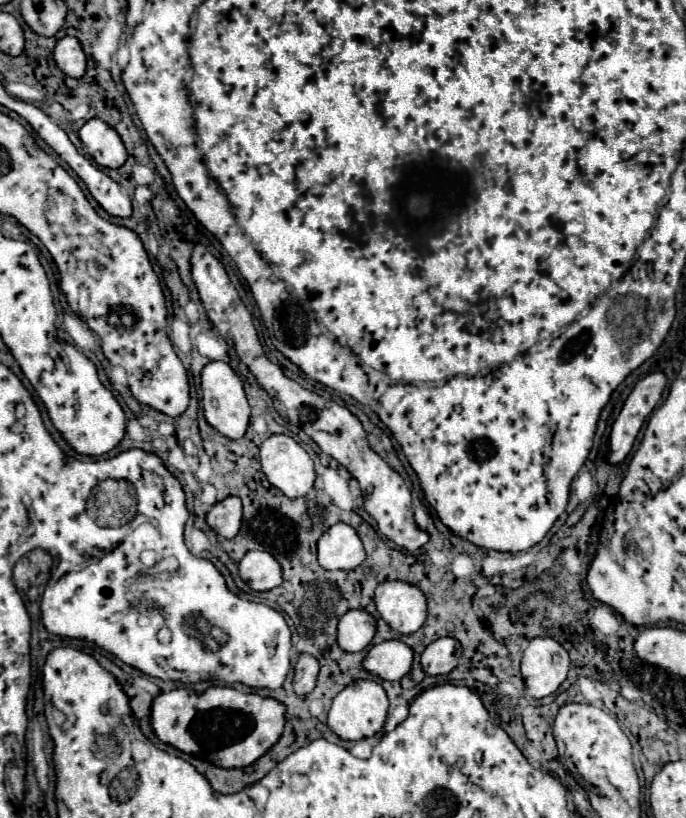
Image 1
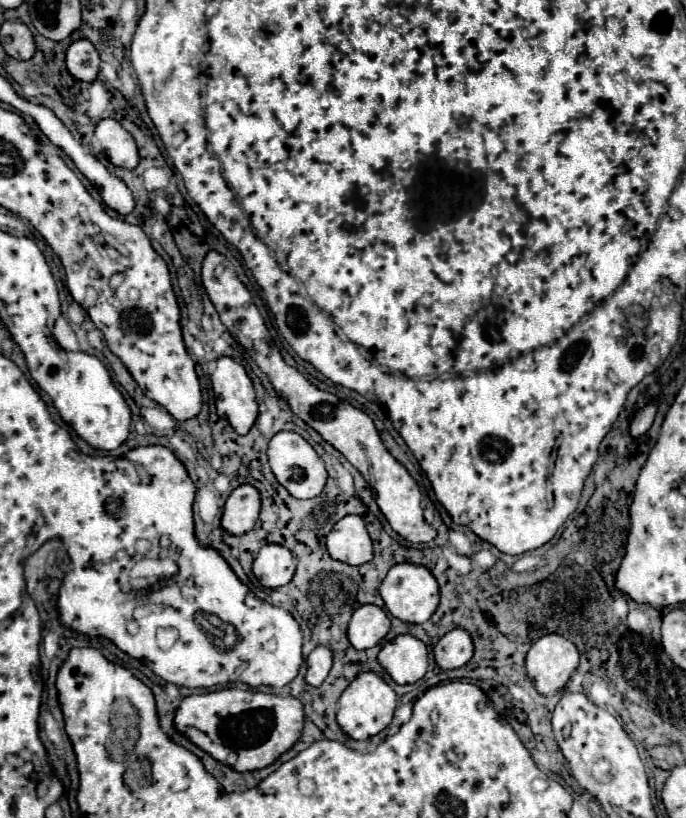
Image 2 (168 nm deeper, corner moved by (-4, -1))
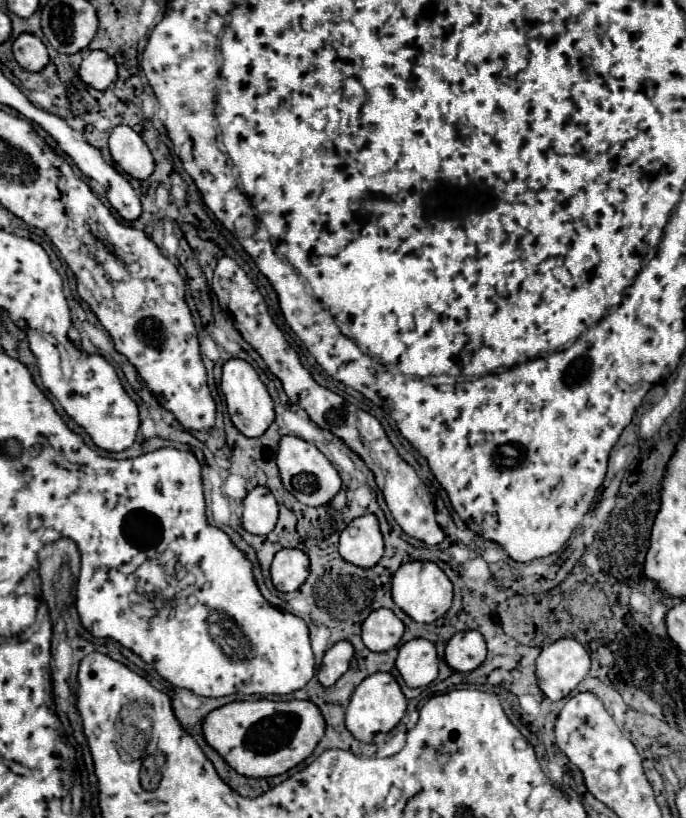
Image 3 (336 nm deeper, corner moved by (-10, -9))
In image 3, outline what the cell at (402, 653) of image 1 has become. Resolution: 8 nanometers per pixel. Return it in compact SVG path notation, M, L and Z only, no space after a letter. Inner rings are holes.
M412 639L398 651L396 667L408 687L430 685L438 677L436 645L428 639Z

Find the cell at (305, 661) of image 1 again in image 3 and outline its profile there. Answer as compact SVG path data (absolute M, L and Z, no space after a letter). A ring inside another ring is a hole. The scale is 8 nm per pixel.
M338 641L334 647L330 647L324 655L324 661L318 669L318 681L324 687L334 685L350 667L350 661L354 657L354 647L350 641Z

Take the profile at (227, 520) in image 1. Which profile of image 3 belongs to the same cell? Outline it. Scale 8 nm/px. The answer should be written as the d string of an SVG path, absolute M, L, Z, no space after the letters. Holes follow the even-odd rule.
M256 487L244 499L242 525L254 535L268 535L278 521L278 501L268 487Z

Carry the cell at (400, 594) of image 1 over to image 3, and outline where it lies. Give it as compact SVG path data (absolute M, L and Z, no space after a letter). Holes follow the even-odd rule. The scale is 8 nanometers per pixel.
M410 561L400 565L392 579L394 603L418 623L434 623L452 605L452 583L446 573L432 561Z

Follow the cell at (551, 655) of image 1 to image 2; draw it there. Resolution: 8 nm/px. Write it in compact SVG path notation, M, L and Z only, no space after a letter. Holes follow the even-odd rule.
M544 635L526 655L526 671L540 695L554 695L564 689L578 667L576 647L562 635Z

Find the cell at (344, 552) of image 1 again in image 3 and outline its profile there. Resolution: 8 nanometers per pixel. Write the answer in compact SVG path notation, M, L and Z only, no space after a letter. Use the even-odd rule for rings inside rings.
M372 513L354 519L340 535L340 555L358 567L374 567L382 553L384 539L378 519Z

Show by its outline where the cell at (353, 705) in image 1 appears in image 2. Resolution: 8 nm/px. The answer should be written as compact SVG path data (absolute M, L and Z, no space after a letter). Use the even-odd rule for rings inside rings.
M364 673L358 675L342 693L340 701L338 701L338 713L336 713L336 721L342 727L342 731L346 735L350 735L352 739L364 741L370 739L374 735L378 735L382 729L386 729L392 721L394 709L396 709L398 697L394 693L394 689L376 673Z

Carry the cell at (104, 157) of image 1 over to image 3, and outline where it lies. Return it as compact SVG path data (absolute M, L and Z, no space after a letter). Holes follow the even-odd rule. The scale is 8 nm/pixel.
M118 125L110 133L112 159L134 179L148 179L154 173L154 157L142 137L128 125Z

